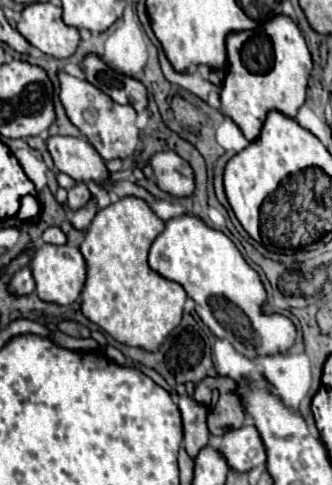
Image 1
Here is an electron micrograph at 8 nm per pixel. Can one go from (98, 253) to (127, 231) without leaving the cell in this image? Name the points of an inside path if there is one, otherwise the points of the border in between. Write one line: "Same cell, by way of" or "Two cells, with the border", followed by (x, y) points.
Same cell, by way of (114, 248)

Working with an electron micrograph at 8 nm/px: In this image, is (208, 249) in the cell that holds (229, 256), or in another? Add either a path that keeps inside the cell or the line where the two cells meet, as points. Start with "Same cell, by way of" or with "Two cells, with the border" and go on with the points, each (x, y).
Same cell, by way of (217, 256)

